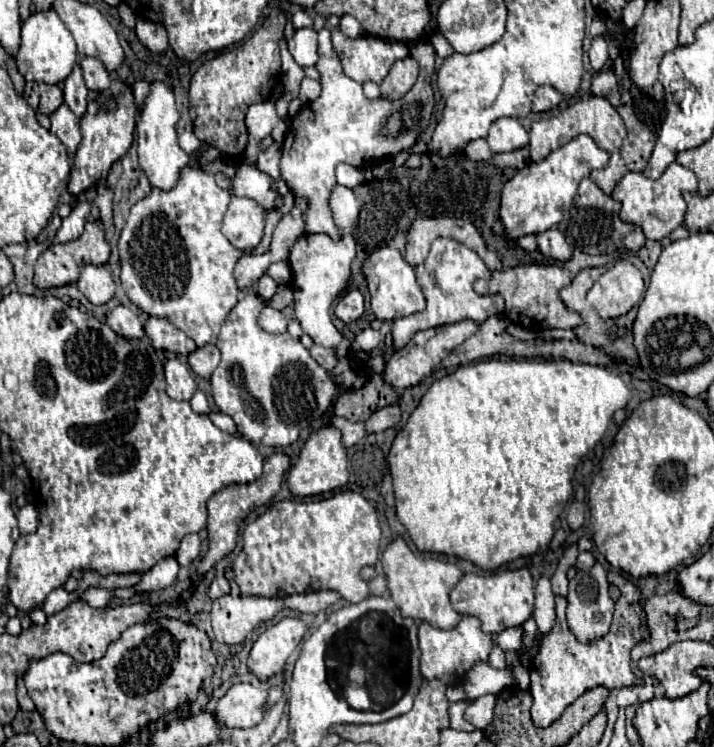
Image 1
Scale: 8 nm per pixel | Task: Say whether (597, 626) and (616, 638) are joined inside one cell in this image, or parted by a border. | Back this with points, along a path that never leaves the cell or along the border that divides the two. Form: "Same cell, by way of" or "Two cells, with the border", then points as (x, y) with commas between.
Two cells, with the border (566, 597), (567, 608), (565, 615), (568, 628), (578, 639), (578, 642), (582, 644), (593, 644), (610, 631), (615, 601)

